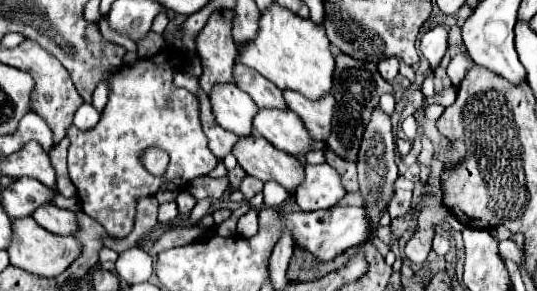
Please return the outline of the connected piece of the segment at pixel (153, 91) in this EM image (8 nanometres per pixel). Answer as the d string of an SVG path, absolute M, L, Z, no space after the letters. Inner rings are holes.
M161 52L153 58L137 60L131 66L117 68L109 78L109 102L105 110L101 112L101 120L91 130L79 130L77 126L69 126L67 138L71 140L69 146L69 178L77 188L77 198L81 200L81 208L85 214L89 214L93 220L97 220L105 232L109 232L111 238L125 238L133 230L135 212L137 212L137 200L141 196L153 196L163 184L175 184L177 190L187 188L187 184L199 176L209 174L217 166L217 158L207 148L205 134L201 130L199 122L199 102L197 98L185 90L173 86L173 70L175 64L171 60L173 56L167 52ZM145 146L159 146L163 148L171 162L163 176L153 176L141 166L141 154Z

